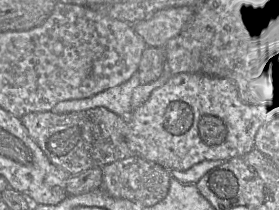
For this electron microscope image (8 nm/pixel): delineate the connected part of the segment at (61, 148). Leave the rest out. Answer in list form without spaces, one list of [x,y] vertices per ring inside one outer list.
[[[103,106],[62,114],[53,111],[32,112],[20,119],[50,162],[71,175],[103,167],[135,154],[126,141],[127,117]]]

